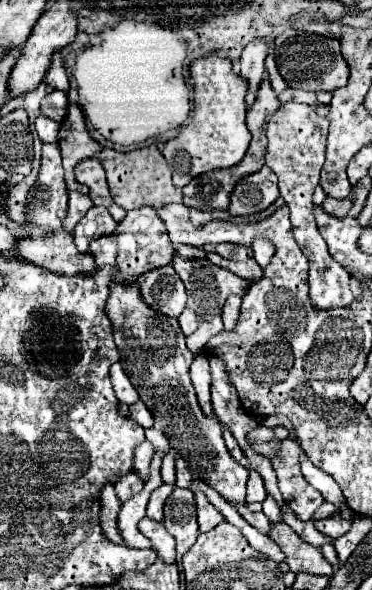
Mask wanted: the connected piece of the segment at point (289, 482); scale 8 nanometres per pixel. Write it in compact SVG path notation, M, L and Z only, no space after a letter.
M290 438L286 440L268 440L268 442L250 442L250 446L272 460L272 466L278 476L278 488L288 500L290 510L300 518L300 520L310 520L312 514L322 506L324 498L322 494L308 484L300 470L300 456L302 456L302 446Z

